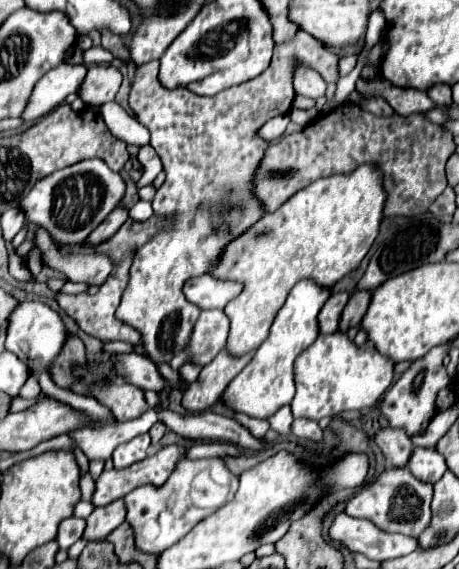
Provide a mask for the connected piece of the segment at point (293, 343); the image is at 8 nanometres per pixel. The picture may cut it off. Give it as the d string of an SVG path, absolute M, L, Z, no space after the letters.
M303 279L291 289L285 305L281 307L281 313L277 313L271 325L269 337L261 343L251 363L229 383L229 387L223 393L225 405L231 411L239 411L255 419L267 419L279 407L291 403L295 395L293 361L303 349L307 349L317 339L319 335L317 315L325 301L329 299L329 295L331 295L329 287L321 287L311 279Z

